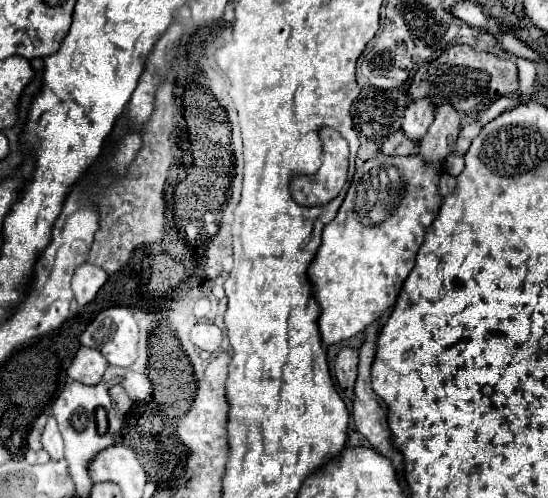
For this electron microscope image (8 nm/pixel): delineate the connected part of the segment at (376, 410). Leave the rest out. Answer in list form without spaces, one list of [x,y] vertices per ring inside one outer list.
[[[365,331],[365,339],[361,345],[361,355],[359,355],[359,375],[355,381],[355,389],[353,389],[353,419],[357,425],[357,431],[361,435],[365,435],[369,439],[369,443],[377,449],[377,453],[385,455],[387,459],[393,461],[393,465],[397,467],[399,475],[403,475],[403,467],[401,467],[401,455],[397,453],[397,449],[389,443],[391,435],[389,435],[389,427],[387,427],[387,405],[373,393],[371,389],[371,363],[375,359],[375,339],[379,337],[377,331]]]

